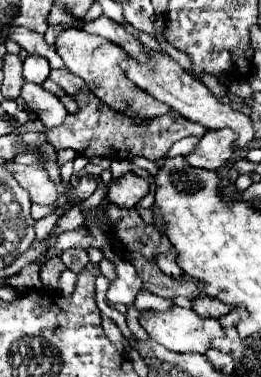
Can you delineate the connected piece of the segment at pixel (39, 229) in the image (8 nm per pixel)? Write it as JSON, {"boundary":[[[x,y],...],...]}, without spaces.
{"boundary":[[[66,204],[60,208],[58,208],[55,213],[35,222],[35,233],[36,238],[30,247],[35,247],[39,241],[46,238],[49,233],[52,231],[56,221],[59,216],[65,211],[65,208],[68,209],[69,205]]]}

